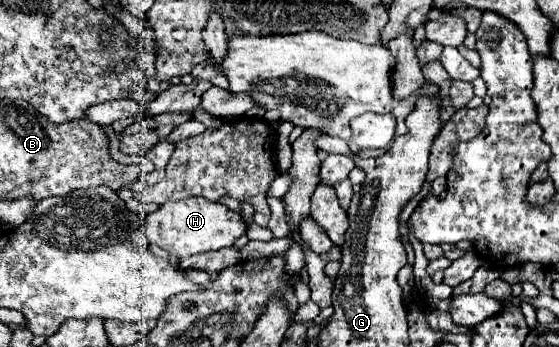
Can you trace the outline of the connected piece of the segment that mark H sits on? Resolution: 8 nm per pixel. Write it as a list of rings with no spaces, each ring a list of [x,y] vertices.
[[[193,197],[189,201],[167,201],[157,211],[149,213],[143,221],[143,231],[149,239],[149,245],[157,245],[169,255],[179,259],[197,255],[203,251],[217,251],[223,247],[231,247],[237,237],[245,233],[247,225],[239,213],[231,211],[221,203],[203,201],[201,197]]]

